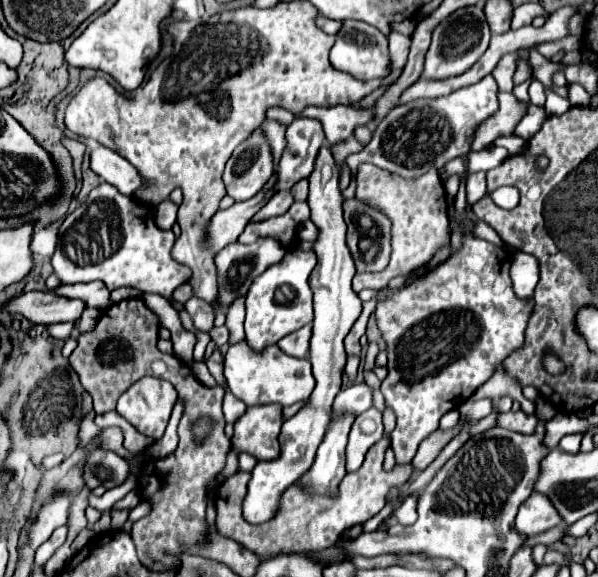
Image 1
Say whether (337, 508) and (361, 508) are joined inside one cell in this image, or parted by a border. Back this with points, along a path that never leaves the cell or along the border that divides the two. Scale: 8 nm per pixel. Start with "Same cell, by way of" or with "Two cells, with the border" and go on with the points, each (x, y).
Same cell, by way of (346, 512)

